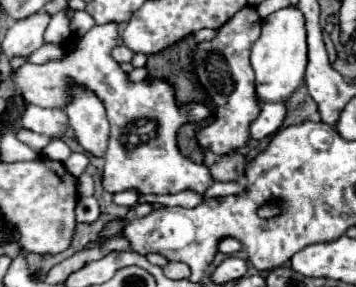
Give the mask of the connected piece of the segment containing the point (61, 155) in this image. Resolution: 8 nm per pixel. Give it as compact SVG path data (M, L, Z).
M54 138L54 140L42 150L42 154L44 154L44 156L50 156L52 160L66 160L66 158L72 154L72 150L70 150L70 146L68 146L62 138Z

